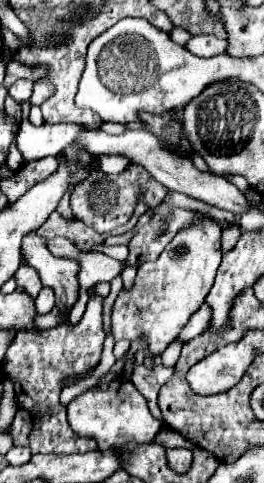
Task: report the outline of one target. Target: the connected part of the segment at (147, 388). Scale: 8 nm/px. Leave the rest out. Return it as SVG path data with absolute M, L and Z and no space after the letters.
M135 364L135 372L133 372L133 378L131 378L131 382L135 384L135 388L145 396L151 414L153 414L157 420L161 420L163 428L165 428L167 424L163 422L161 412L159 412L159 406L157 406L157 392L159 392L159 388L161 388L171 376L173 376L173 368L165 368L165 366L145 368L145 366Z

